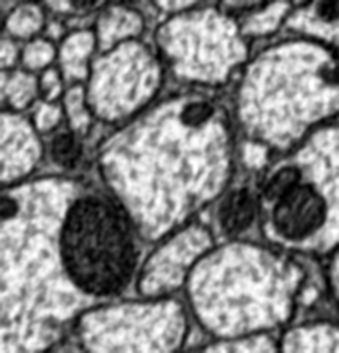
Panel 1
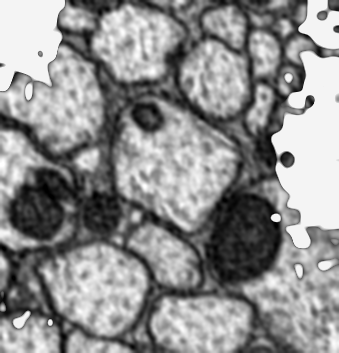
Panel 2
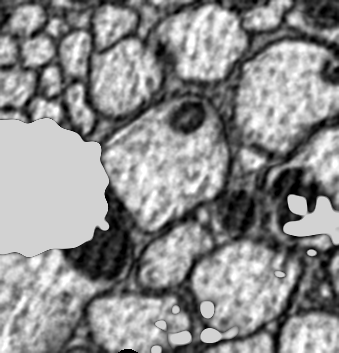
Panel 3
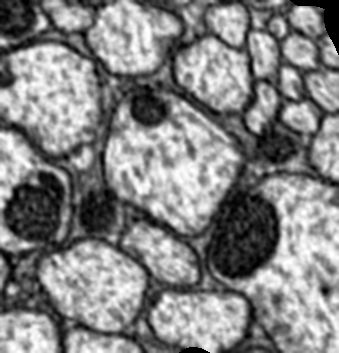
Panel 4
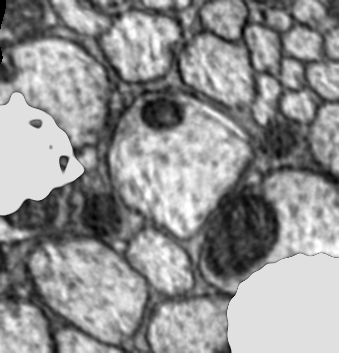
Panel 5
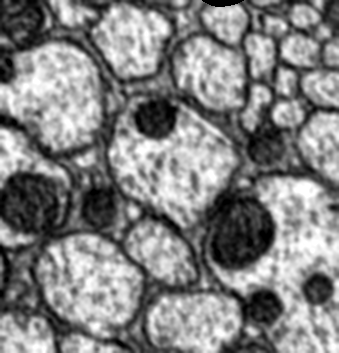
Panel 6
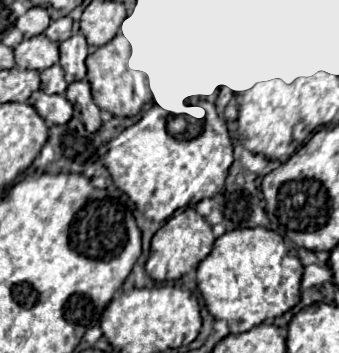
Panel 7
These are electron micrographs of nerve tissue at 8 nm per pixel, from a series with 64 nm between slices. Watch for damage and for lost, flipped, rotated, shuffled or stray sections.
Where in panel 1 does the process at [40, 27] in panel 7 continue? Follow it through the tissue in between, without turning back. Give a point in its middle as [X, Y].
[24, 21]

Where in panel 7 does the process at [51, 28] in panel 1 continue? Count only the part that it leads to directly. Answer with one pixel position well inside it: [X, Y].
[60, 29]

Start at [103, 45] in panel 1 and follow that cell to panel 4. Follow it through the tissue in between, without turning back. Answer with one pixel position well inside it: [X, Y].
[230, 21]

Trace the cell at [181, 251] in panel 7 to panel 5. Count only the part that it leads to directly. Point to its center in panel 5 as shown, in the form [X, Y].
[169, 269]

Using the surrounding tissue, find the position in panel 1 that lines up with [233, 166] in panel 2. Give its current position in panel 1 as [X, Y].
[106, 170]

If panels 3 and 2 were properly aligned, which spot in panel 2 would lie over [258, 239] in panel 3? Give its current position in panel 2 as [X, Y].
[80, 239]

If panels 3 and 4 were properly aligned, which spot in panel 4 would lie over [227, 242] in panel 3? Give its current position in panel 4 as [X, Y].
[107, 243]

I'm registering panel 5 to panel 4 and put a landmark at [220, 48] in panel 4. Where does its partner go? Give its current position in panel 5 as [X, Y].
[216, 44]

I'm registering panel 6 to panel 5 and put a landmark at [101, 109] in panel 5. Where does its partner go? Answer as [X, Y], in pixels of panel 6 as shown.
[98, 110]

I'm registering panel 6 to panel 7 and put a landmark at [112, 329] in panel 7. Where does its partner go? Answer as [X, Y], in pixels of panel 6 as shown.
[230, 326]

